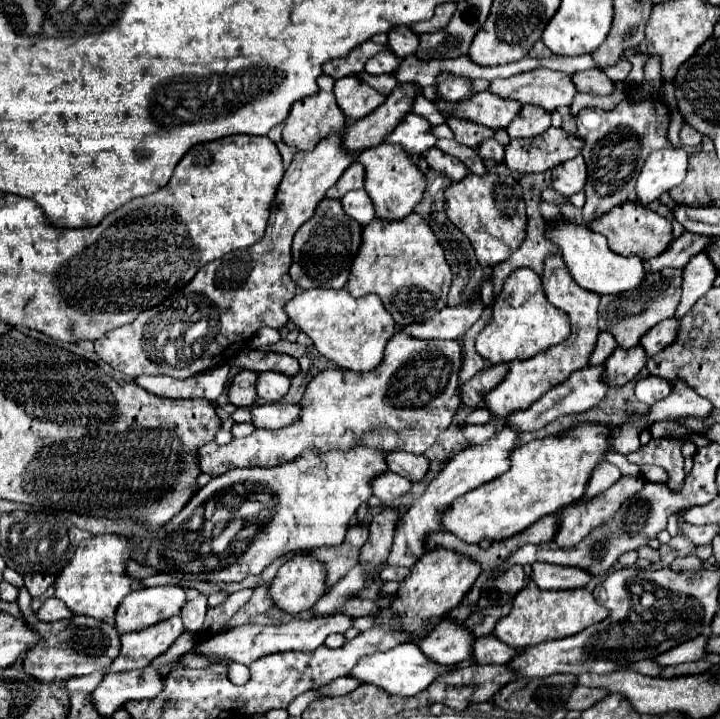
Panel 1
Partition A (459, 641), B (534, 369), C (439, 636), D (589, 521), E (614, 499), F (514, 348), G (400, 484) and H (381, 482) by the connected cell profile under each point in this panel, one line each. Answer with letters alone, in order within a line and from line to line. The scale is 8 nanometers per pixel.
A C
B
D E
F
G H

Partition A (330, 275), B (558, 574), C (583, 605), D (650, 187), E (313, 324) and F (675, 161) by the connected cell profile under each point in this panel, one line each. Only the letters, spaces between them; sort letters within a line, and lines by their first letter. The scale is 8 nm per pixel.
A
B
C
D F
E

